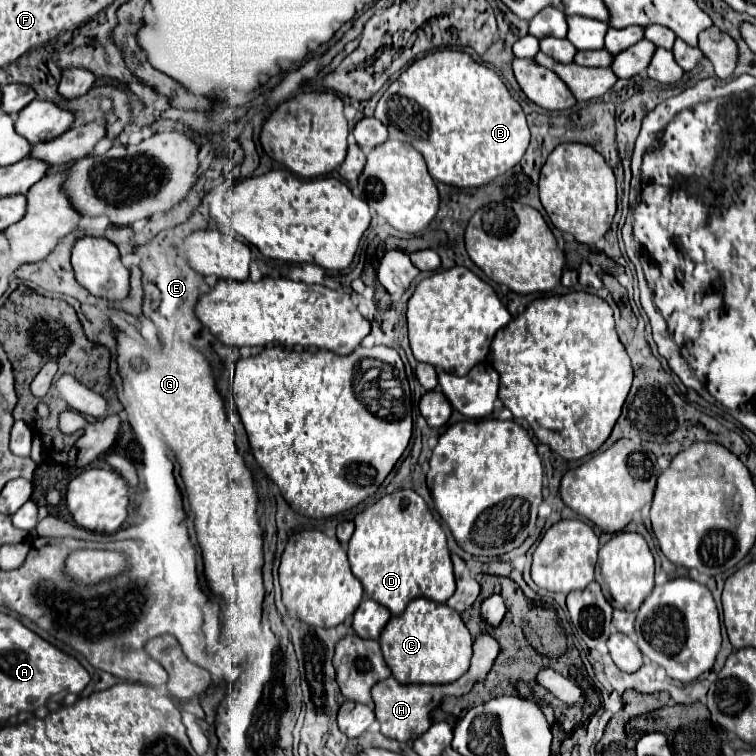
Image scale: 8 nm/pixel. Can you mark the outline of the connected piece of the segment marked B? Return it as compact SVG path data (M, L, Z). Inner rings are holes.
M443 49L413 61L381 95L375 109L375 119L387 127L389 139L409 143L425 157L429 175L435 181L453 187L487 185L495 177L513 169L529 145L529 127L521 105L513 99L493 69L475 63L467 53L461 51Z

